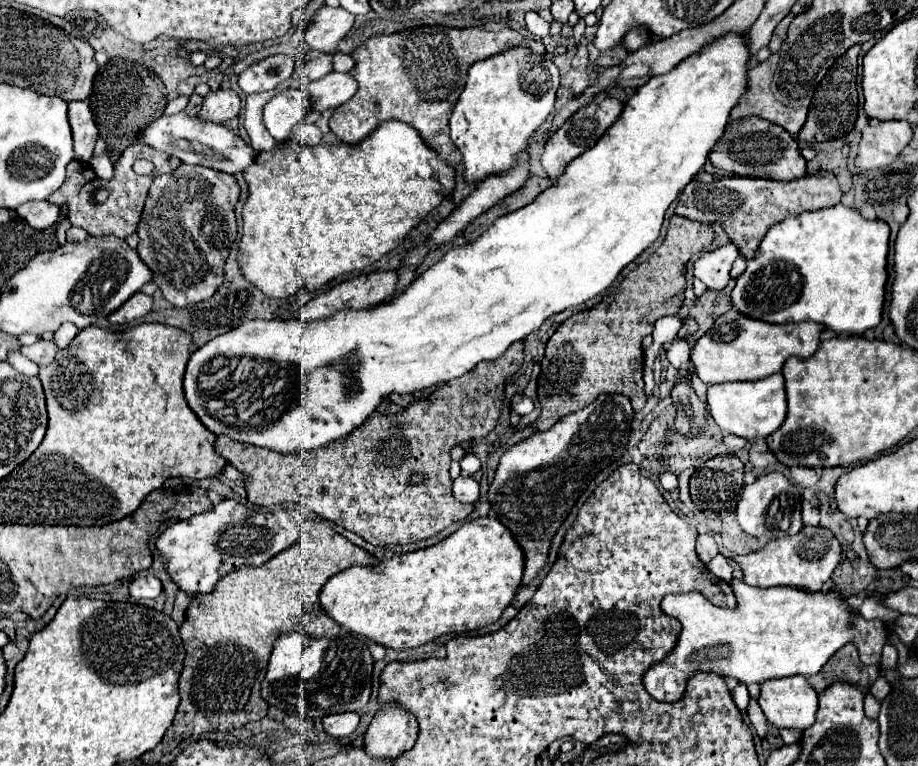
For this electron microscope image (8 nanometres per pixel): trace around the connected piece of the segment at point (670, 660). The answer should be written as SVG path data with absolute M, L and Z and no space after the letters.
M732 580L736 606L734 608L720 608L710 604L704 596L698 592L692 594L668 595L661 602L661 608L665 614L680 620L682 632L678 636L676 646L668 652L668 656L662 662L652 664L644 676L644 688L646 692L660 700L660 702L678 702L684 694L686 682L698 674L698 672L714 672L718 676L730 676L742 684L752 682L766 682L774 678L786 678L786 676L810 676L818 674L820 668L828 662L828 658L840 650L846 642L854 642L860 654L860 660L870 666L878 664L882 656L882 648L886 644L886 630L880 620L864 620L860 614L856 618L850 618L848 604L842 600L838 592L816 592L816 596L804 596L802 592L796 592L794 588L752 588L744 584L742 580Z

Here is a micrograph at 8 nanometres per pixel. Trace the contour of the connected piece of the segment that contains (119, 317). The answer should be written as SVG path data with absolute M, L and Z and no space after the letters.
M136 292L122 308L118 308L116 312L112 312L108 316L108 320L112 324L124 324L124 322L132 322L136 318L146 316L150 310L152 310L152 296Z

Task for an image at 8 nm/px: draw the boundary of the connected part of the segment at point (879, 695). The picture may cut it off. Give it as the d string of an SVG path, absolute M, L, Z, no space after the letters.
M882 677L878 678L872 686L870 686L869 692L878 700L883 701L884 698L891 692L891 685Z

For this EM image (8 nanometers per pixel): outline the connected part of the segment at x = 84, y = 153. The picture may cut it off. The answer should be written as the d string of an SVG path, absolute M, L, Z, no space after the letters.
M70 102L68 116L70 116L72 134L74 134L74 158L80 162L88 162L92 158L92 150L98 140L98 128L94 124L90 104Z

